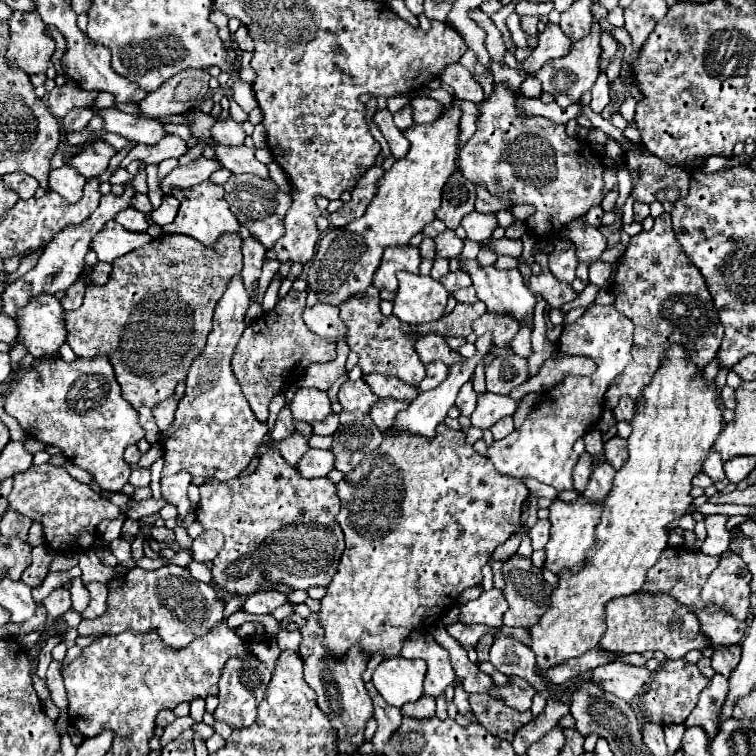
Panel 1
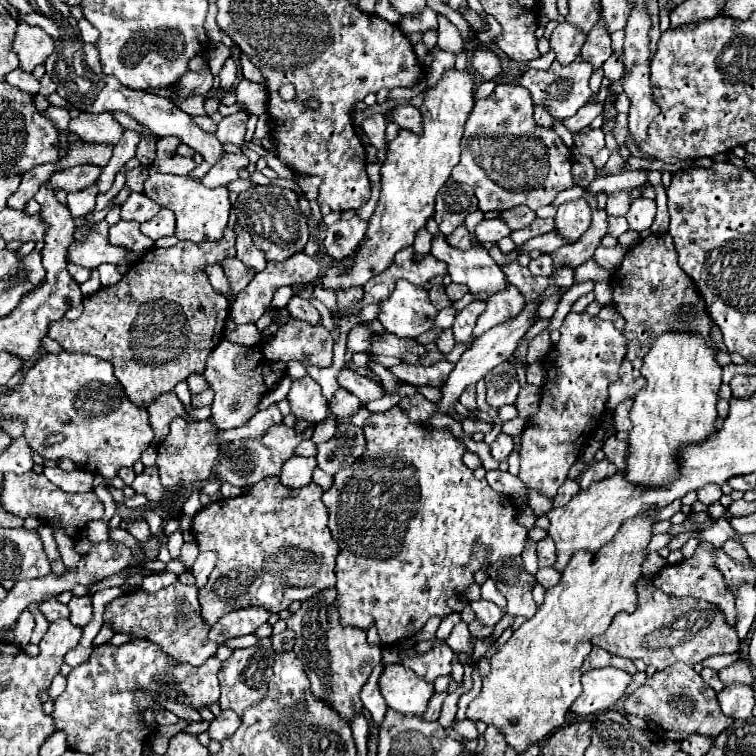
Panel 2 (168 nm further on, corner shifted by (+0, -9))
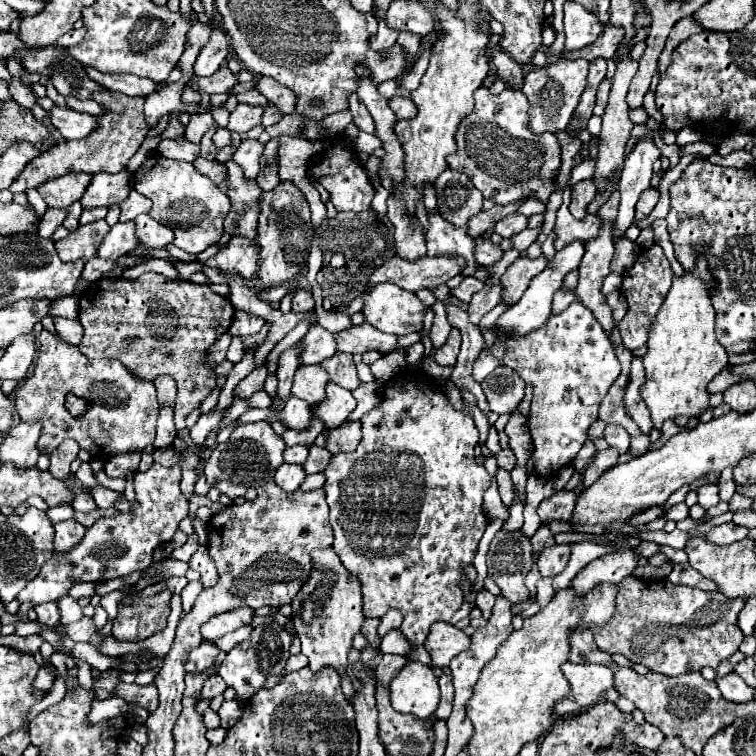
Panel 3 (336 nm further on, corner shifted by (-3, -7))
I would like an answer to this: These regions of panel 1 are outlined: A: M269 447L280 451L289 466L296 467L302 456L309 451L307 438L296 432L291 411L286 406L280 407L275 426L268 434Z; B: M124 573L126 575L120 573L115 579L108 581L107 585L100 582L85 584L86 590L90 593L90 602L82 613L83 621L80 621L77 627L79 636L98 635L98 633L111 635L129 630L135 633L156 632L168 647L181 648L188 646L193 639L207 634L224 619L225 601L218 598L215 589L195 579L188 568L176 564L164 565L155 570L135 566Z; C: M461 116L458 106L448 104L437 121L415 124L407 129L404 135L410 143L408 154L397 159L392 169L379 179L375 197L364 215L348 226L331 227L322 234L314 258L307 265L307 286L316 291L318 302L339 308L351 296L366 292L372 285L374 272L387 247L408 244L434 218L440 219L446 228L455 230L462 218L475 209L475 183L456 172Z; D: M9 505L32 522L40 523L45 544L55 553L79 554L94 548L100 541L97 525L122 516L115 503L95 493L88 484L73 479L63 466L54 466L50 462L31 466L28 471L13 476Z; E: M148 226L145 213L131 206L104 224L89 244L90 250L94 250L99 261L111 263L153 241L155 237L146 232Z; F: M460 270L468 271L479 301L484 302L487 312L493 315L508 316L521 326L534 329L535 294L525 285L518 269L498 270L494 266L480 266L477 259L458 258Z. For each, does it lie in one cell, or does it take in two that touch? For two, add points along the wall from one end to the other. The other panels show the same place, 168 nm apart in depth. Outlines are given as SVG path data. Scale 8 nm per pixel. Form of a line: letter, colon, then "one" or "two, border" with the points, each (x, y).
A: two, border (295, 433), (283, 439), (270, 441)
B: two, border (107, 585), (107, 609), (96, 618), (83, 620)
C: two, border (455, 171), (443, 185), (440, 203), (435, 211), (436, 217)
D: one
E: two, border (115, 219), (128, 230), (145, 232)
F: one

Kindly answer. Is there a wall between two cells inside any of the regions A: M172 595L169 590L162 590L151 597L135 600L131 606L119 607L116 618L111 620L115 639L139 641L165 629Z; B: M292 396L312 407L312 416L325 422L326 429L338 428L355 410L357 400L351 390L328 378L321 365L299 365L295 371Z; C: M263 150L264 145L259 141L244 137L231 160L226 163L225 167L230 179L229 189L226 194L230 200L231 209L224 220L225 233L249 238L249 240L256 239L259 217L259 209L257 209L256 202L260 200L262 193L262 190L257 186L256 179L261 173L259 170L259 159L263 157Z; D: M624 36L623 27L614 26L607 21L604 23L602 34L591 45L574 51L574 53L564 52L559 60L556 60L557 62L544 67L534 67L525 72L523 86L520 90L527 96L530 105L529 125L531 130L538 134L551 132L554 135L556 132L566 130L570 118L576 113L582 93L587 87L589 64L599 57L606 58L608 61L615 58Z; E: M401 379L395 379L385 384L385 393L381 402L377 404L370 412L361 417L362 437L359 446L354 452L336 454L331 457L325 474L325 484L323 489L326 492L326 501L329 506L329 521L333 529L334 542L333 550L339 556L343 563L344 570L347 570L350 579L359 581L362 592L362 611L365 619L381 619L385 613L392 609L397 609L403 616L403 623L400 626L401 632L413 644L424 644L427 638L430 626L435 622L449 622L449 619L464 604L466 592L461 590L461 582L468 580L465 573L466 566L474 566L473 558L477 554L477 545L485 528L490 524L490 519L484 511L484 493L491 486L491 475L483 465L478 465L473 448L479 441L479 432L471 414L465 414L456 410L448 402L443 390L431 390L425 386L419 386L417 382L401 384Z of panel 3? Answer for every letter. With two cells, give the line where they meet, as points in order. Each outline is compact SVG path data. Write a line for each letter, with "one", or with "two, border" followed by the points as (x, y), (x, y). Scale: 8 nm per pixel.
A: one
B: two, border (329, 380), (325, 387), (325, 400), (321, 404), (312, 407)
C: two, border (230, 161), (239, 168), (245, 178), (249, 181), (255, 181)
D: two, border (561, 57), (569, 59), (581, 57), (589, 63)
E: one

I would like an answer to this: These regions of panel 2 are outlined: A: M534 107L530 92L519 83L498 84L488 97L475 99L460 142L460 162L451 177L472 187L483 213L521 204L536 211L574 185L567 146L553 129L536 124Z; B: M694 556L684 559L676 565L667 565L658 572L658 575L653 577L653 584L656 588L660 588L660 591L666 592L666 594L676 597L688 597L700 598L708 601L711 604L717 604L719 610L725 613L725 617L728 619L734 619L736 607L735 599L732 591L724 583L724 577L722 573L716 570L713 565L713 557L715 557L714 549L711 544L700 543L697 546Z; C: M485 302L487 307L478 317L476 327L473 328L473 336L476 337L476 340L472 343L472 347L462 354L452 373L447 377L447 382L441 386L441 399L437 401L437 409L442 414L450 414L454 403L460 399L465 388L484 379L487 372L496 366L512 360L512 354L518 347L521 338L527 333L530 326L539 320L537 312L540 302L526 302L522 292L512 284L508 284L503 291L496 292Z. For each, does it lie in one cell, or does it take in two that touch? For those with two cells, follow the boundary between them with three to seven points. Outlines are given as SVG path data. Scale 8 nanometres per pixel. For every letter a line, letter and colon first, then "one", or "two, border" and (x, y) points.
A: one
B: one
C: two, border (525, 301), (518, 315), (490, 327), (476, 337)

